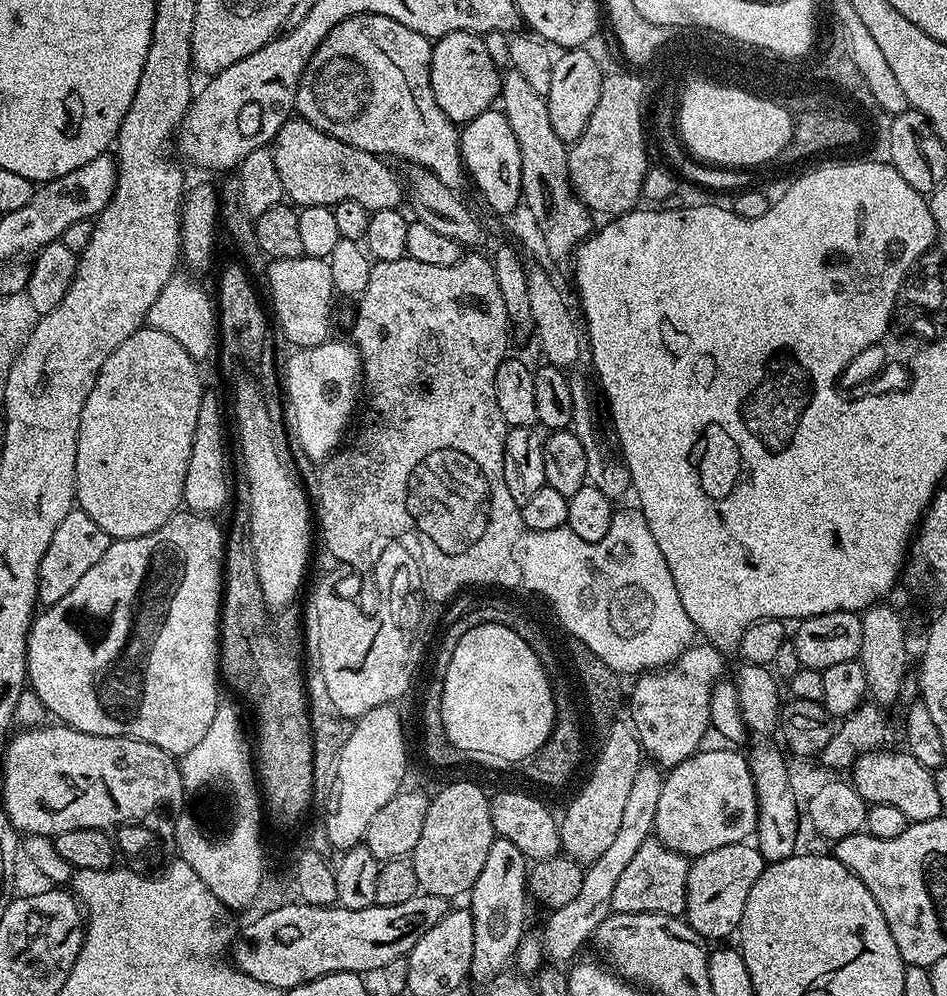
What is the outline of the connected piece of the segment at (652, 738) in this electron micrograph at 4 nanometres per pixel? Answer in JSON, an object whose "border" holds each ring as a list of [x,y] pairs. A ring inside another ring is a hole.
{"border":[[[693,643],[667,670],[637,675],[632,688],[630,723],[640,737],[640,746],[661,769],[673,768],[701,751],[704,731],[710,728],[712,686],[725,675],[725,657],[713,644]]]}

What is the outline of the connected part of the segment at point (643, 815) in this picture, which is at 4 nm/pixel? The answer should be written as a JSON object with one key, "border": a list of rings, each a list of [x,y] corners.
{"border":[[[641,763],[638,774],[634,777],[633,788],[630,789],[630,798],[626,801],[625,811],[622,813],[622,822],[618,825],[618,834],[614,843],[602,853],[602,858],[591,861],[584,868],[582,886],[578,890],[578,898],[566,902],[566,906],[558,906],[547,913],[548,922],[544,926],[544,933],[540,940],[532,934],[525,934],[520,939],[516,951],[515,967],[524,974],[536,974],[544,967],[546,957],[552,962],[572,962],[577,959],[576,951],[588,939],[593,937],[598,926],[607,916],[612,915],[612,899],[614,898],[614,885],[622,875],[622,870],[638,854],[642,842],[646,842],[653,835],[658,814],[658,798],[662,798],[662,786],[665,773],[655,763]]]}

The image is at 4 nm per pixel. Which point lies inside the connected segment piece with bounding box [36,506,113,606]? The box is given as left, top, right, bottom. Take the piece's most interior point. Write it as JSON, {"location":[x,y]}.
{"location":[79,541]}

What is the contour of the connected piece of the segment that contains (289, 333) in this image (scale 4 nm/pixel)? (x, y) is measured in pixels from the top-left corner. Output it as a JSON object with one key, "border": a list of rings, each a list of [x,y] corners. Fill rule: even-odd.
{"border":[[[313,256],[282,258],[272,260],[268,268],[268,292],[272,295],[272,308],[276,311],[275,323],[280,323],[280,332],[296,344],[297,349],[313,348],[326,344],[330,339],[328,331],[332,328],[332,296],[334,289],[330,278],[327,259],[319,260]]]}

